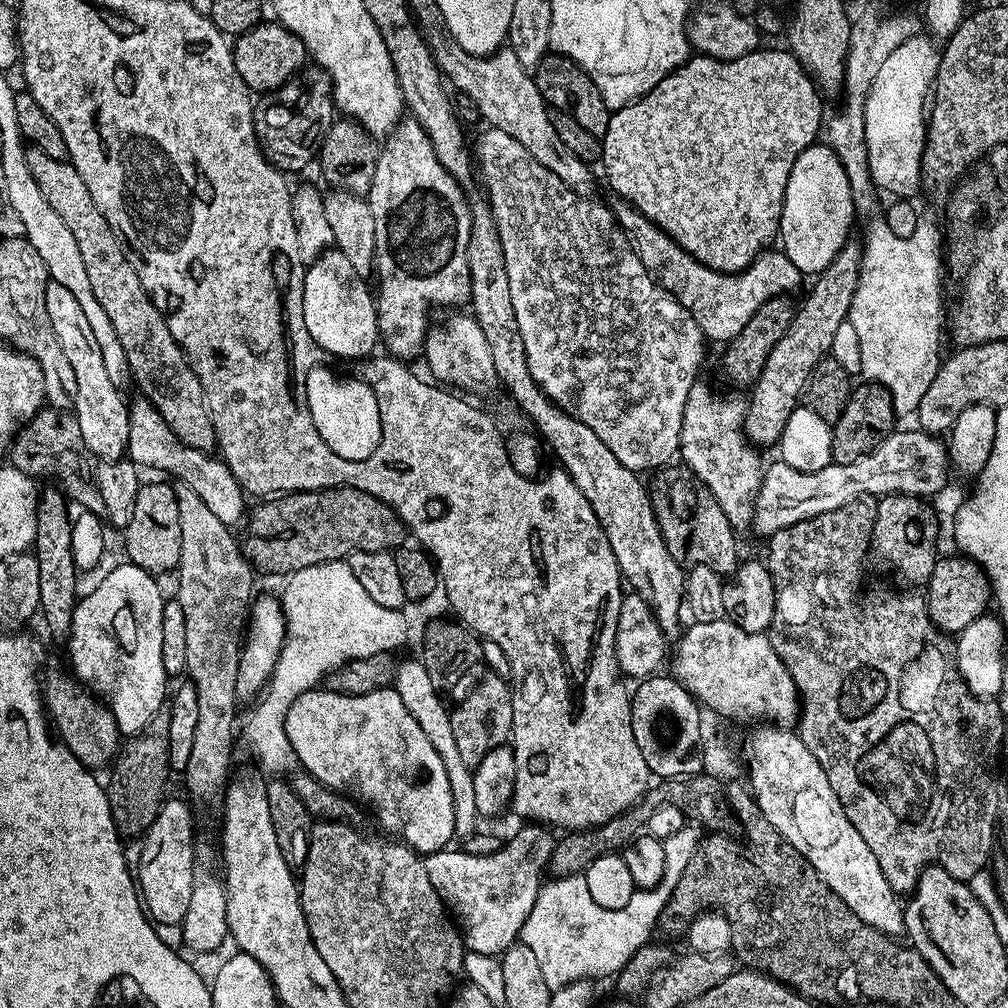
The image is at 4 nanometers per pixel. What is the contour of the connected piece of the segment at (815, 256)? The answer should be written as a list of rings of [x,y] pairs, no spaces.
[[[817,142],[802,150],[794,162],[794,170],[790,170],[780,215],[778,244],[784,256],[790,258],[805,277],[819,276],[830,262],[834,262],[842,246],[849,243],[851,236],[848,235],[852,232],[855,216],[850,182],[846,182],[842,162],[838,162],[827,143]]]

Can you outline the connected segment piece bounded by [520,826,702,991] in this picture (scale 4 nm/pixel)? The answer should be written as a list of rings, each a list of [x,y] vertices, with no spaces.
[[[686,826],[662,841],[664,870],[661,880],[653,888],[637,889],[630,896],[630,901],[625,906],[619,907],[618,910],[606,910],[594,902],[581,875],[555,877],[541,885],[534,909],[530,912],[530,917],[526,918],[526,922],[523,923],[520,940],[521,943],[529,946],[533,955],[537,957],[537,963],[541,967],[542,978],[545,979],[546,986],[556,991],[562,986],[568,985],[570,981],[613,977],[624,968],[626,962],[634,956],[638,949],[649,943],[652,928],[654,932],[666,902],[672,897],[678,879],[682,878],[682,873],[686,870],[686,862],[690,862],[693,852],[696,851],[702,839],[701,833],[698,834],[695,830],[697,831],[695,827]]]

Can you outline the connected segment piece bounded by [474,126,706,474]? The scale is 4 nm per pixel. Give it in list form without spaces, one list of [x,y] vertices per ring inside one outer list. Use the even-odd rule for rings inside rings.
[[[485,127],[485,132],[474,142],[474,158],[478,163],[478,172],[484,175],[484,186],[488,190],[486,199],[492,210],[492,218],[496,223],[496,232],[500,236],[502,254],[506,262],[506,278],[510,278],[510,298],[514,301],[514,318],[518,318],[518,330],[522,333],[522,346],[526,350],[526,362],[530,366],[530,374],[534,382],[548,395],[553,404],[557,404],[566,414],[586,422],[606,446],[610,446],[610,454],[637,474],[644,474],[647,468],[659,470],[671,465],[677,459],[680,450],[680,434],[682,432],[682,414],[686,410],[688,395],[694,381],[697,379],[696,371],[704,358],[704,344],[706,338],[694,322],[694,318],[684,311],[683,306],[668,293],[654,277],[648,273],[646,266],[634,254],[628,236],[616,223],[611,207],[607,208],[600,200],[591,200],[588,196],[580,196],[577,189],[566,185],[562,178],[558,178],[546,166],[542,166],[518,142],[518,138],[510,138],[506,130]]]

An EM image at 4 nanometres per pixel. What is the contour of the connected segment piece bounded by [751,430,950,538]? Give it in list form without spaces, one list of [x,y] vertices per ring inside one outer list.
[[[893,430],[878,446],[874,446],[874,450],[870,450],[870,454],[862,454],[862,458],[854,458],[854,462],[849,464],[827,464],[817,472],[794,470],[794,466],[786,466],[782,462],[775,462],[769,468],[767,465],[760,477],[756,499],[752,502],[751,531],[767,538],[786,526],[794,526],[794,522],[838,510],[861,498],[897,494],[932,498],[928,496],[942,491],[950,477],[948,449],[945,441],[933,433],[915,431]]]

